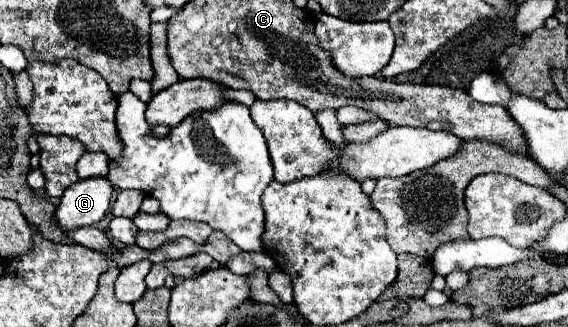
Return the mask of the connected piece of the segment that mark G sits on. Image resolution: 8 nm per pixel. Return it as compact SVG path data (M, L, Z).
M89 177L65 189L55 219L63 231L101 221L109 209L113 185L107 177Z

